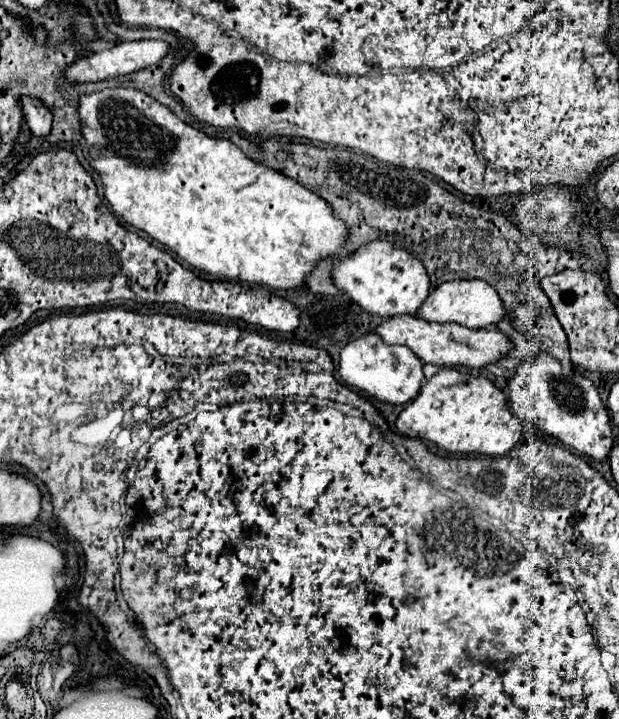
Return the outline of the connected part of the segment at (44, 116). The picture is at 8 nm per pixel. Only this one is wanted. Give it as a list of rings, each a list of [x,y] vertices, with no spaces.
[[[22,97],[22,111],[30,131],[36,137],[48,137],[52,129],[52,113],[38,97]]]

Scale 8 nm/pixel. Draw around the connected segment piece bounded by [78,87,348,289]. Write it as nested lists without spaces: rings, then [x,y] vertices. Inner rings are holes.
[[[116,87],[80,95],[78,117],[84,137],[82,153],[100,173],[104,197],[112,209],[128,225],[166,243],[170,251],[200,271],[274,289],[294,289],[306,283],[318,259],[336,255],[346,241],[344,223],[332,215],[332,207],[322,197],[294,179],[250,161],[230,141],[212,139],[190,127],[144,91]]]

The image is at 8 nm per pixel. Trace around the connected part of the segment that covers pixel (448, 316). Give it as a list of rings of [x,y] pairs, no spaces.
[[[448,281],[428,295],[428,299],[418,309],[416,317],[434,323],[458,323],[470,329],[486,329],[502,321],[504,305],[498,293],[484,281]]]

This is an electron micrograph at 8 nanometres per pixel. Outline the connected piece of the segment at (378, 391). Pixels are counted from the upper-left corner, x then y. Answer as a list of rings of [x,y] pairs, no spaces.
[[[368,333],[360,339],[350,341],[342,351],[340,351],[340,377],[344,383],[350,387],[356,387],[360,391],[370,393],[372,397],[386,401],[386,403],[408,403],[416,399],[420,387],[422,387],[422,361],[402,345],[386,345],[378,335]]]

